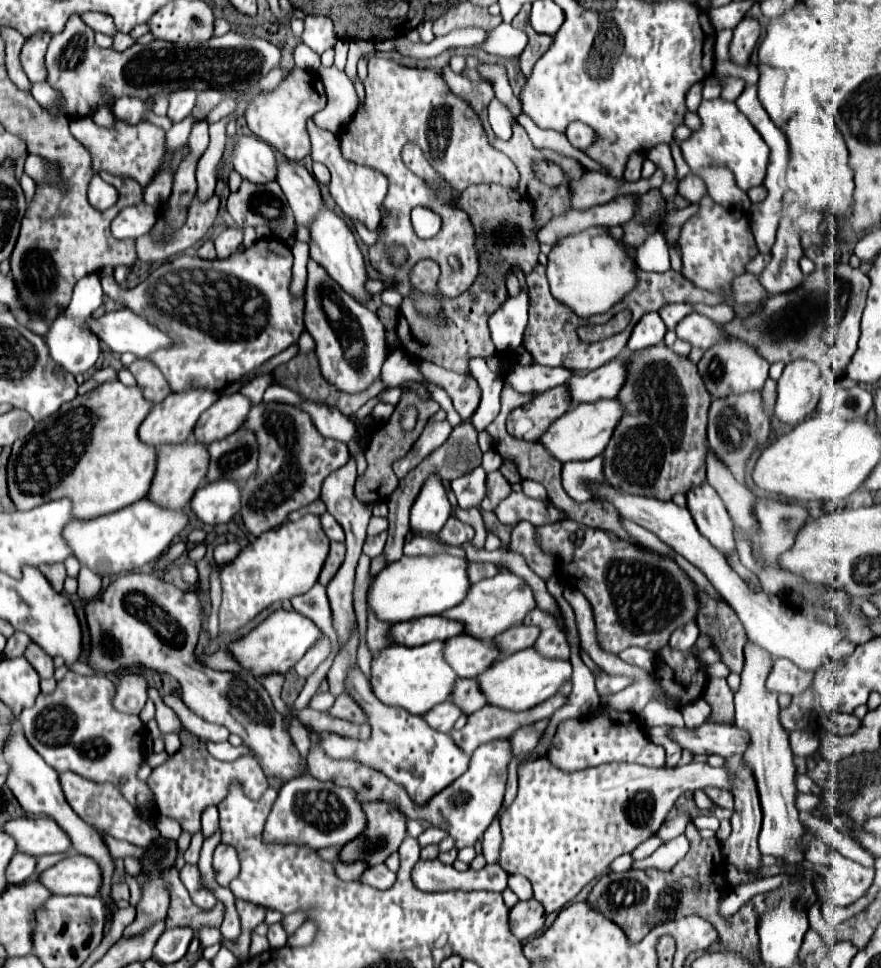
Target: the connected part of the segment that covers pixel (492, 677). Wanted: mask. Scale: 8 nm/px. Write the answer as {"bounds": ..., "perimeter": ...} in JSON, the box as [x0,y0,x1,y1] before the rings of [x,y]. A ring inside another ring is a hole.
{"bounds":[477,647,571,711],"perimeter":[[[533,647],[517,651],[509,657],[497,659],[489,667],[489,671],[481,673],[477,677],[477,685],[481,693],[485,695],[489,705],[509,709],[509,711],[525,711],[529,707],[535,707],[537,703],[543,703],[545,699],[553,697],[561,683],[571,679],[571,663],[561,659],[547,659],[541,657]]]}

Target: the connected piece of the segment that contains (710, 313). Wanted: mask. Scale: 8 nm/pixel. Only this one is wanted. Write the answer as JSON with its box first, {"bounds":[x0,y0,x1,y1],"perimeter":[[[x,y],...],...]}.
{"bounds":[693,305,733,325],"perimeter":[[[693,305],[693,311],[697,311],[697,313],[709,317],[709,319],[711,319],[713,323],[717,323],[717,325],[727,323],[729,317],[733,317],[731,309],[729,309],[729,307],[721,307],[721,305],[717,305],[717,307],[709,307],[709,305]]]}

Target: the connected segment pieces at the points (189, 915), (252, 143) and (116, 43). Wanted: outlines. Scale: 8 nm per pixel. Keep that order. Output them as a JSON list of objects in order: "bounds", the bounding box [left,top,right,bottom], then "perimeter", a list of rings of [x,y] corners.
[{"bounds":[163,867,223,929],"perimeter":[[[169,867],[167,871],[163,871],[163,877],[167,881],[167,889],[171,895],[171,905],[169,905],[167,919],[165,919],[167,929],[173,929],[173,927],[199,929],[199,927],[219,927],[221,925],[223,903],[217,903],[211,911],[201,911],[199,907],[191,903],[189,893],[185,891],[179,879],[179,871],[175,867]]]},{"bounds":[233,137,277,183],"perimeter":[[[237,137],[233,145],[235,171],[251,183],[269,183],[277,179],[277,159],[273,149],[257,137]]]},{"bounds":[113,33,135,51],"perimeter":[[[115,33],[115,35],[113,35],[113,49],[117,49],[117,51],[125,51],[125,49],[131,47],[133,43],[135,43],[135,39],[129,37],[127,33]]]}]

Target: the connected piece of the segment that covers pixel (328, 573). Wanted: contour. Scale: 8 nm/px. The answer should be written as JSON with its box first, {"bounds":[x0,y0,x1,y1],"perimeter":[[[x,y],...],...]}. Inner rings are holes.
{"bounds":[319,541,345,585],"perimeter":[[[331,541],[329,557],[327,557],[327,561],[325,561],[325,565],[323,565],[323,571],[321,571],[321,575],[319,575],[319,583],[321,583],[321,585],[327,585],[327,583],[333,579],[333,575],[337,573],[337,569],[339,569],[341,563],[343,563],[343,557],[345,557],[345,545],[343,545],[343,543],[337,543],[337,541]]]}

